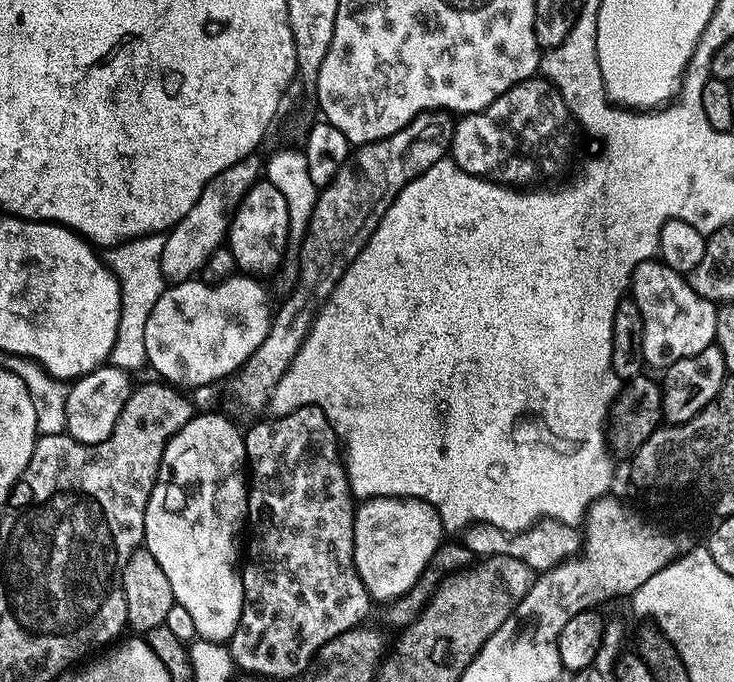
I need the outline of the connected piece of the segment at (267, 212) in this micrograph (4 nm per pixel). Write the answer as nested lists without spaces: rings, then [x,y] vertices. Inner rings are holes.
[[[265,178],[257,180],[256,185],[242,198],[242,202],[232,215],[232,225],[228,228],[226,246],[234,254],[234,262],[241,273],[253,278],[265,278],[275,273],[284,262],[287,250],[287,206],[281,191]]]

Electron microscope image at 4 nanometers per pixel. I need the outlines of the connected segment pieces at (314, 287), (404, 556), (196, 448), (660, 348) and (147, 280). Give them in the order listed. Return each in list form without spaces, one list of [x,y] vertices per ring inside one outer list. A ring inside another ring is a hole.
[[[425,110],[405,128],[398,130],[387,140],[375,140],[361,144],[349,151],[346,162],[334,174],[331,182],[319,189],[309,230],[302,242],[300,270],[292,294],[285,295],[280,309],[275,309],[272,324],[268,328],[262,346],[241,366],[231,381],[236,396],[250,408],[265,403],[286,372],[314,319],[318,299],[327,298],[336,289],[348,264],[358,258],[362,246],[374,234],[382,214],[392,205],[392,200],[414,178],[418,178],[434,162],[445,159],[452,146],[453,113],[447,110]]]
[[[369,496],[355,505],[354,566],[371,599],[387,602],[401,596],[432,563],[434,554],[446,540],[446,529],[438,510],[430,502],[409,496]]]
[[[208,412],[205,416],[200,414],[193,415],[190,422],[186,422],[186,426],[182,426],[182,430],[178,430],[178,434],[174,434],[168,439],[168,445],[166,450],[160,456],[160,473],[156,476],[156,485],[152,488],[152,493],[148,499],[148,505],[146,506],[146,518],[144,519],[144,539],[142,541],[143,547],[147,548],[150,554],[154,554],[154,559],[157,560],[158,566],[162,566],[163,572],[166,574],[166,578],[170,582],[170,590],[172,591],[172,598],[175,603],[180,604],[183,609],[191,615],[191,621],[194,622],[194,630],[197,637],[201,640],[213,640],[216,644],[224,644],[231,640],[233,634],[238,630],[240,625],[240,619],[242,618],[242,606],[244,605],[244,577],[242,575],[242,536],[240,540],[240,531],[245,531],[246,521],[248,518],[248,490],[250,487],[249,481],[246,479],[246,461],[248,455],[246,454],[246,446],[244,445],[244,432],[241,429],[236,429],[230,421],[224,416],[219,416],[216,412]]]
[[[653,258],[634,270],[630,298],[642,310],[642,350],[649,369],[663,370],[682,358],[702,354],[716,339],[717,305],[702,298],[681,273]]]
[[[137,236],[124,244],[118,244],[103,253],[102,259],[112,271],[120,287],[120,317],[110,357],[111,367],[127,369],[128,352],[141,351],[146,342],[146,318],[150,318],[150,310],[154,310],[154,302],[163,294],[166,281],[160,269],[164,236]]]

